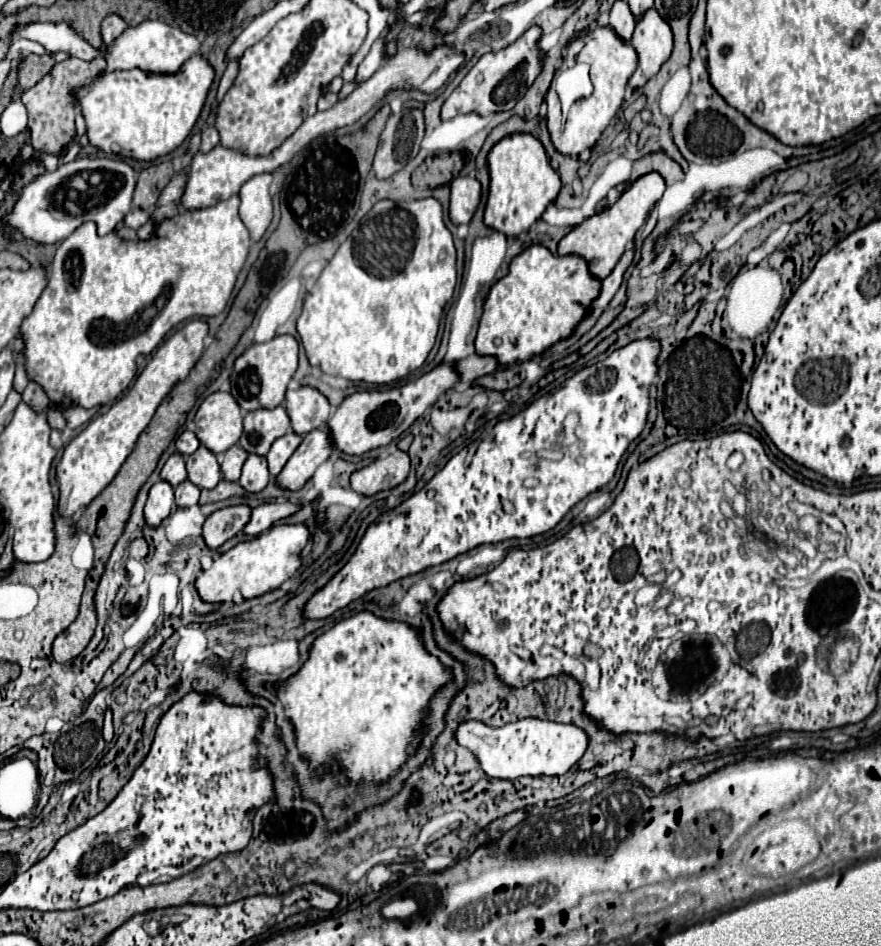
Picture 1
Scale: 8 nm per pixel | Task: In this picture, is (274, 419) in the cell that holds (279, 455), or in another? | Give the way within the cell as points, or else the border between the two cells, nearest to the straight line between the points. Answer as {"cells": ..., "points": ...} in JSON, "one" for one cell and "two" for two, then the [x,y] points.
{"cells":"two","points":[[265,456],[270,451],[271,445],[273,445],[273,443],[277,439],[279,439],[279,437],[283,437],[283,435],[286,435],[290,430]]}

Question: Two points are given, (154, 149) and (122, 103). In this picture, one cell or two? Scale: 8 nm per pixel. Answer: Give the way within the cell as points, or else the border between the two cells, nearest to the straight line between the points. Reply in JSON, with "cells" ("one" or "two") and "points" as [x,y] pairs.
{"cells":"one","points":[[142,149],[139,141]]}

